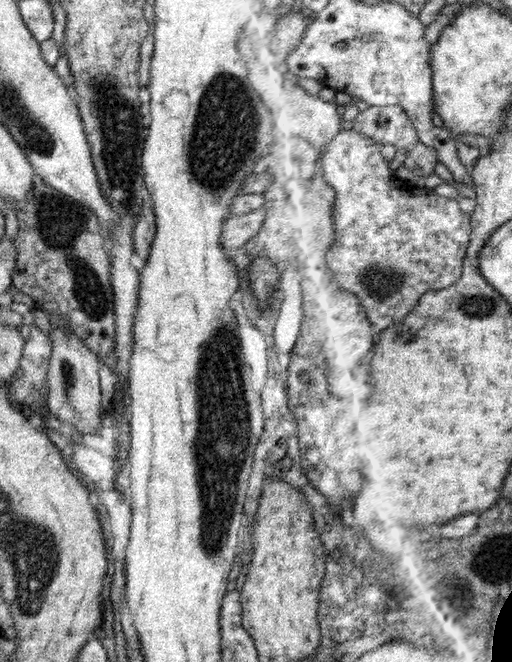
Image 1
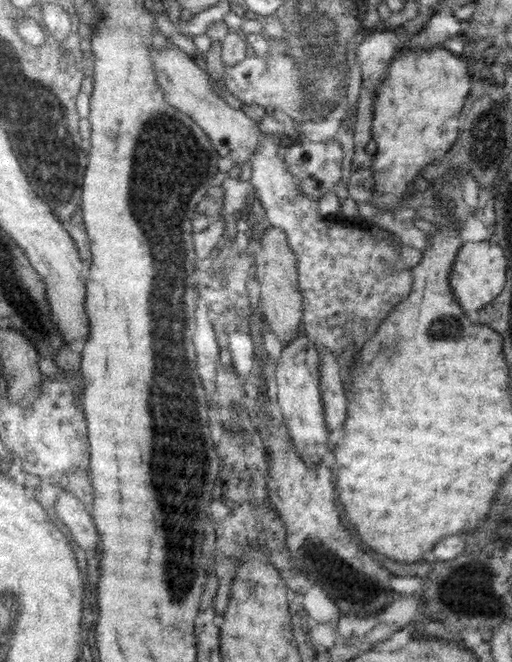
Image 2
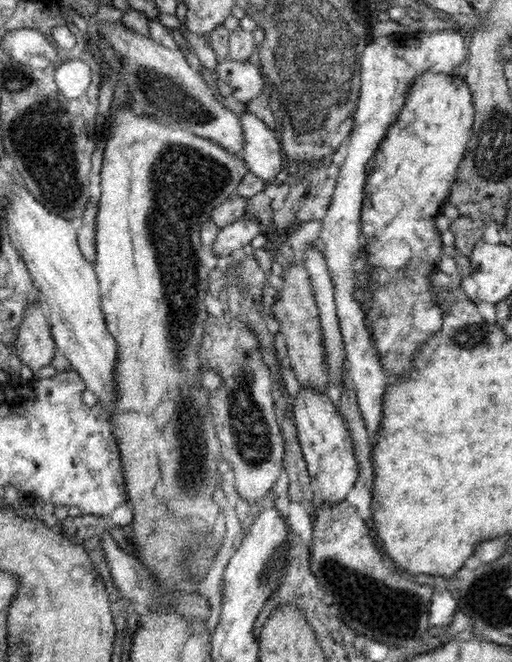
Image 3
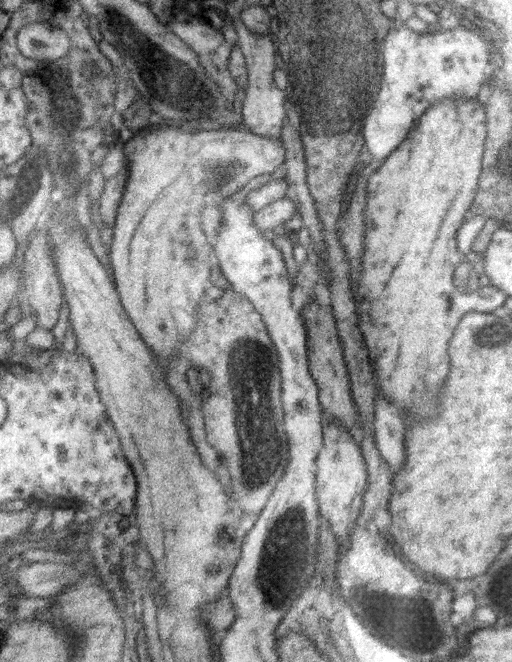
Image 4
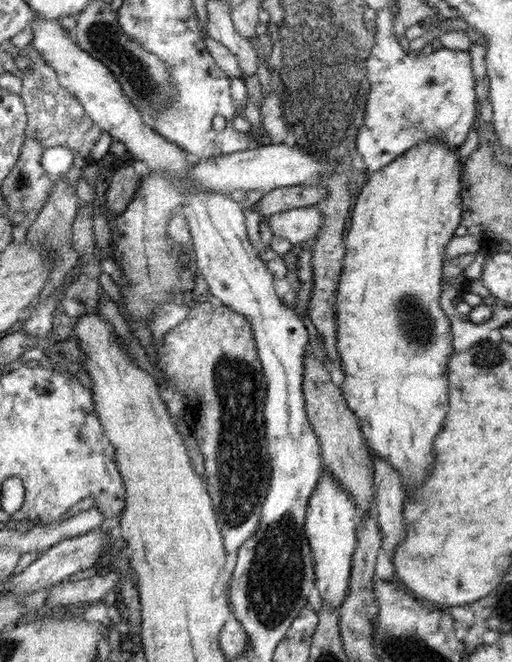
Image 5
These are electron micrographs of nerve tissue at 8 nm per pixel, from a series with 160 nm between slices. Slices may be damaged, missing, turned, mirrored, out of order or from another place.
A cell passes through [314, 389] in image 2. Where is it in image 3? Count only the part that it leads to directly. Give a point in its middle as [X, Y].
[327, 446]

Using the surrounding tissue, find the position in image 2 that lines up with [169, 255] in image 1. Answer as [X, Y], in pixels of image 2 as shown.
[116, 286]

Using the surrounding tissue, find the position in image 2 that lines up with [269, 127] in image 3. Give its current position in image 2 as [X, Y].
[261, 113]

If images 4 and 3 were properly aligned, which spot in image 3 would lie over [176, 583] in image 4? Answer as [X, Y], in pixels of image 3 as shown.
[164, 589]

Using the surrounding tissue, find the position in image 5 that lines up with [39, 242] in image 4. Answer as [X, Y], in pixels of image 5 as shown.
[28, 262]

